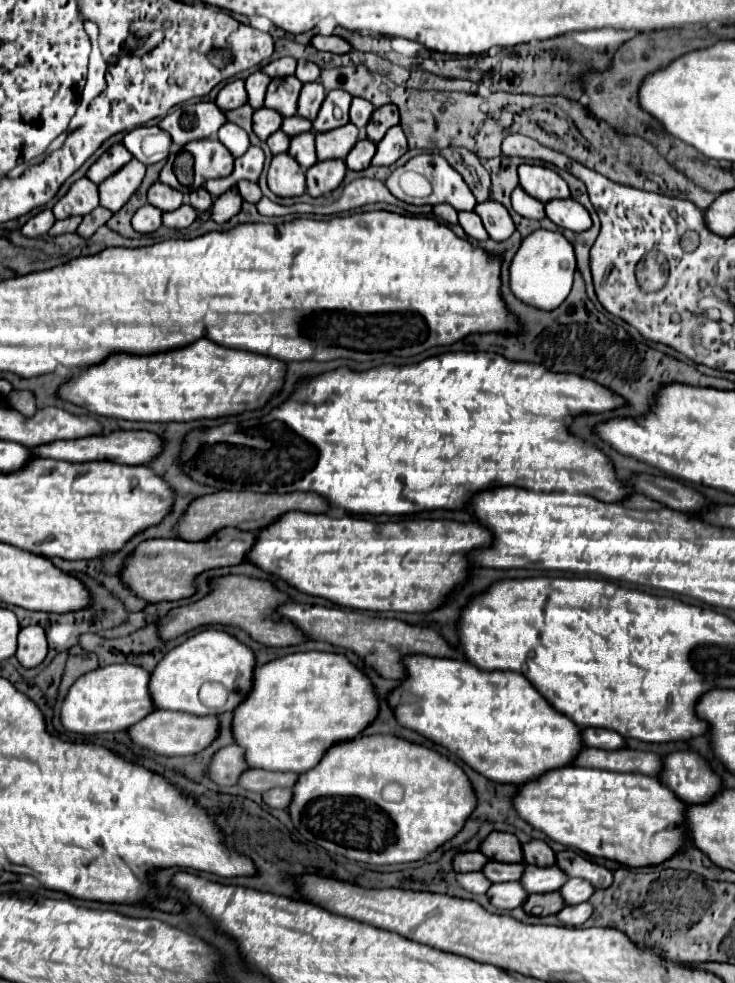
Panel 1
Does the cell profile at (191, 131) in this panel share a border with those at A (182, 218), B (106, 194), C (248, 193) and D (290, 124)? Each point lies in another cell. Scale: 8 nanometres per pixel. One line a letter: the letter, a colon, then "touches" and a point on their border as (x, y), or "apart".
A: apart
B: apart
C: apart
D: apart

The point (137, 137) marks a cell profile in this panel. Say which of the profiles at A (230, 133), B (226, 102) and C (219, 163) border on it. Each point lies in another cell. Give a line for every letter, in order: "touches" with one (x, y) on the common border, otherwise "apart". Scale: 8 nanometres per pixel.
A: apart
B: apart
C: apart

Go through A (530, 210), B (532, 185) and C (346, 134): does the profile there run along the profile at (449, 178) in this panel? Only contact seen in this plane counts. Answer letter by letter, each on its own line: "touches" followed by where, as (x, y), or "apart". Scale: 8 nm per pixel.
A: apart
B: apart
C: apart

